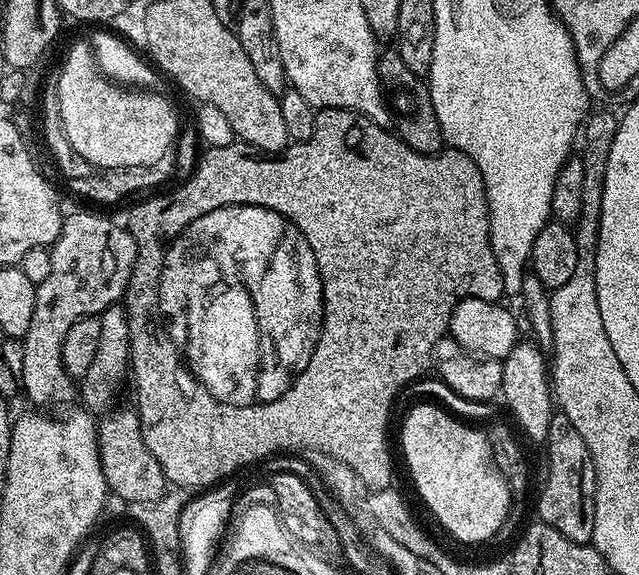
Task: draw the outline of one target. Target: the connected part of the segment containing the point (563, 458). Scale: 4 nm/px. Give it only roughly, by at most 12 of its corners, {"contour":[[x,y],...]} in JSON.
{"contour":[[553,411],[536,516],[575,543],[594,534],[596,475],[574,422]]}

